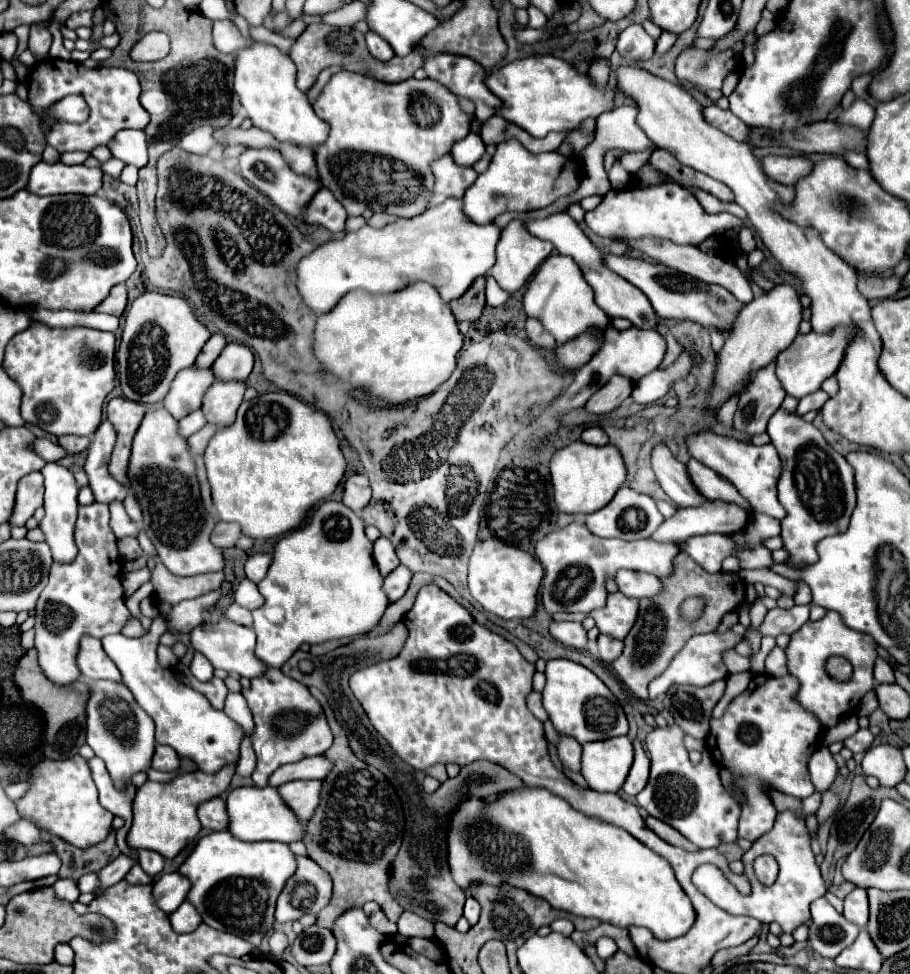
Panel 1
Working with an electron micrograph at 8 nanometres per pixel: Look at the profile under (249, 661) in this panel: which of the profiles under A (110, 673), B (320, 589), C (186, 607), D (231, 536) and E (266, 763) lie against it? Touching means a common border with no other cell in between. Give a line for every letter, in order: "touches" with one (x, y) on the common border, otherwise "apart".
A: apart
B: touches (254, 649)
C: touches (197, 626)
D: apart
E: touches (261, 675)

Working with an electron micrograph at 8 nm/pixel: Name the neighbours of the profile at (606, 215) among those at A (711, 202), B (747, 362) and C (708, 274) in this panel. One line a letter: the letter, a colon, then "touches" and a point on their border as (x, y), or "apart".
A: touches (710, 212)
B: apart
C: touches (659, 238)

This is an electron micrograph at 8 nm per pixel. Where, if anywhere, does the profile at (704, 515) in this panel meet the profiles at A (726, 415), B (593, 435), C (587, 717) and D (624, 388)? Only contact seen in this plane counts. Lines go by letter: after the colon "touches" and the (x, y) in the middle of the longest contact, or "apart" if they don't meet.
A: apart
B: apart
C: apart
D: apart

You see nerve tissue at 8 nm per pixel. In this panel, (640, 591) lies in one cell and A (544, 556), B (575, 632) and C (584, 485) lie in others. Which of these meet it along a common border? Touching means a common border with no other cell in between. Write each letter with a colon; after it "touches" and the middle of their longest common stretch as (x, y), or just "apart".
A: touches (636, 570)
B: apart
C: apart

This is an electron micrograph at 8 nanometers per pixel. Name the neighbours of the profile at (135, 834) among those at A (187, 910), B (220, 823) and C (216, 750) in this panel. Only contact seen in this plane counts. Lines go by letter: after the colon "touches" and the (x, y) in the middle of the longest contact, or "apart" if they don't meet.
A: apart
B: touches (197, 810)
C: touches (216, 772)

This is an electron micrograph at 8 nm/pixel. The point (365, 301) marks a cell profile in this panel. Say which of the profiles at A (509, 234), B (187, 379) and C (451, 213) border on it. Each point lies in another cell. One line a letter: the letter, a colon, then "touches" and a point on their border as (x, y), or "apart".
A: apart
B: apart
C: touches (389, 293)

